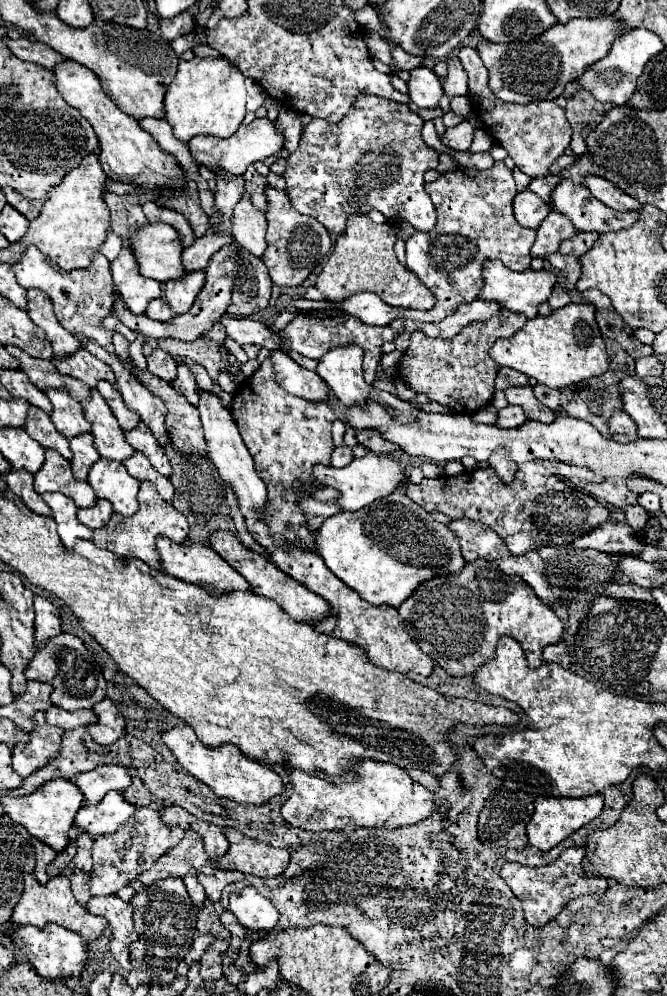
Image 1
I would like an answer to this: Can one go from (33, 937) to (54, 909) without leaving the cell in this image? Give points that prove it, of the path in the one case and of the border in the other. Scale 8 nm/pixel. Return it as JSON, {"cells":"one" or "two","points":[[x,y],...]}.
{"cells":"two","points":[[13,923],[37,927],[44,927],[47,923],[58,924],[58,926],[64,927],[66,930],[79,934],[88,945]]}

